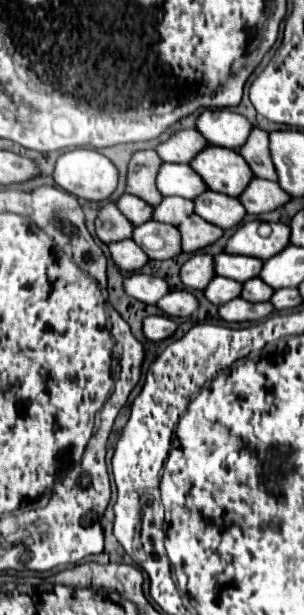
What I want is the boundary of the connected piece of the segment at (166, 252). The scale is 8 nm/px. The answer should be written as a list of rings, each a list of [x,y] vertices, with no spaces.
[[[148,220],[134,228],[132,240],[146,252],[152,260],[168,260],[182,252],[178,240],[178,228],[162,222]]]

